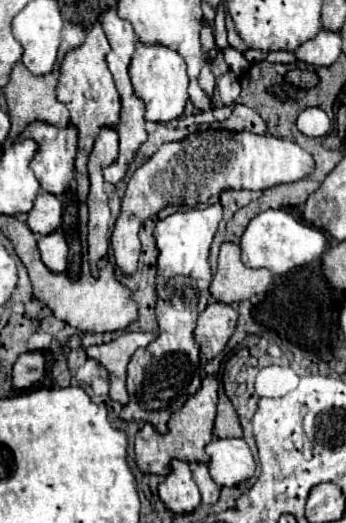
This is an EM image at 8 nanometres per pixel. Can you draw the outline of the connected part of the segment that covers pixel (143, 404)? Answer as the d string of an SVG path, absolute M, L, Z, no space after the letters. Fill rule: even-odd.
M222 206L178 210L156 224L158 246L158 276L156 276L156 314L160 336L134 352L128 364L128 394L130 402L122 408L122 420L150 422L160 434L168 432L170 416L200 388L200 344L194 338L198 316L210 302L212 270L208 264L210 244L222 220Z

